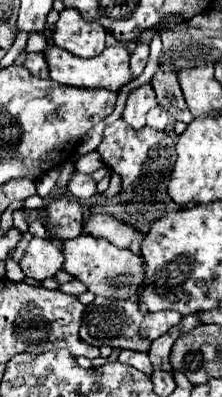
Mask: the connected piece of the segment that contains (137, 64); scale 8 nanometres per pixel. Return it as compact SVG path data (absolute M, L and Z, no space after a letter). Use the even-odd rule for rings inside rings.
M136 45L134 53L130 55L130 69L132 69L132 79L140 77L148 61L148 45Z

